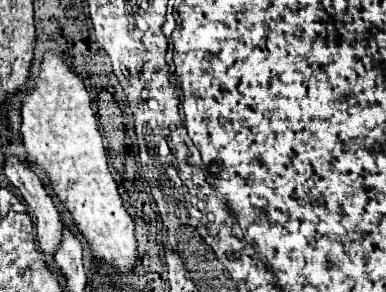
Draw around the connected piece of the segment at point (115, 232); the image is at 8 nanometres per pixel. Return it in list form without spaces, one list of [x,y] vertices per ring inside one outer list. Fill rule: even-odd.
[[[49,51],[43,55],[41,71],[33,89],[23,97],[21,117],[21,137],[27,149],[27,159],[47,173],[51,191],[73,215],[77,229],[91,247],[91,253],[117,267],[119,275],[131,275],[137,249],[133,219],[125,211],[117,183],[109,171],[91,97],[79,75],[75,75],[57,53]]]

